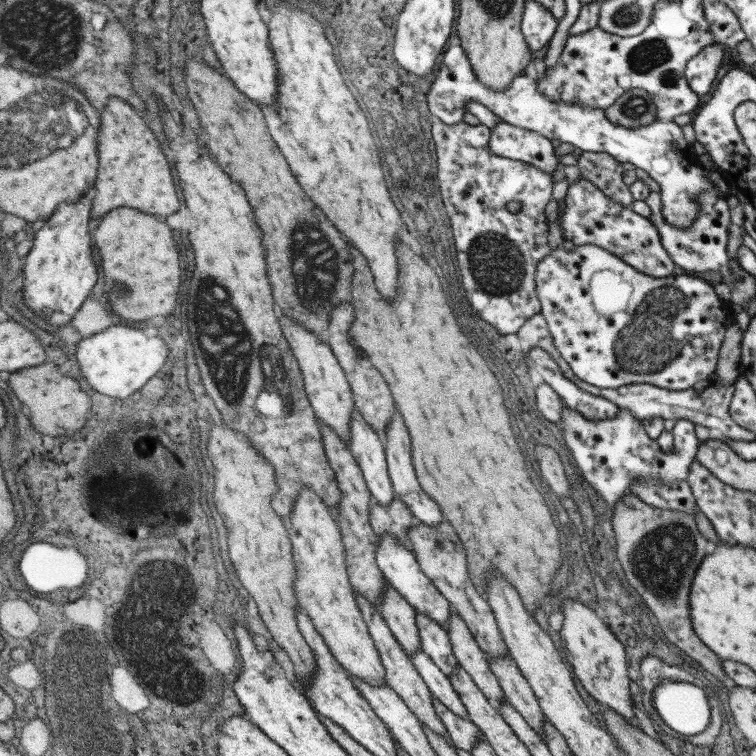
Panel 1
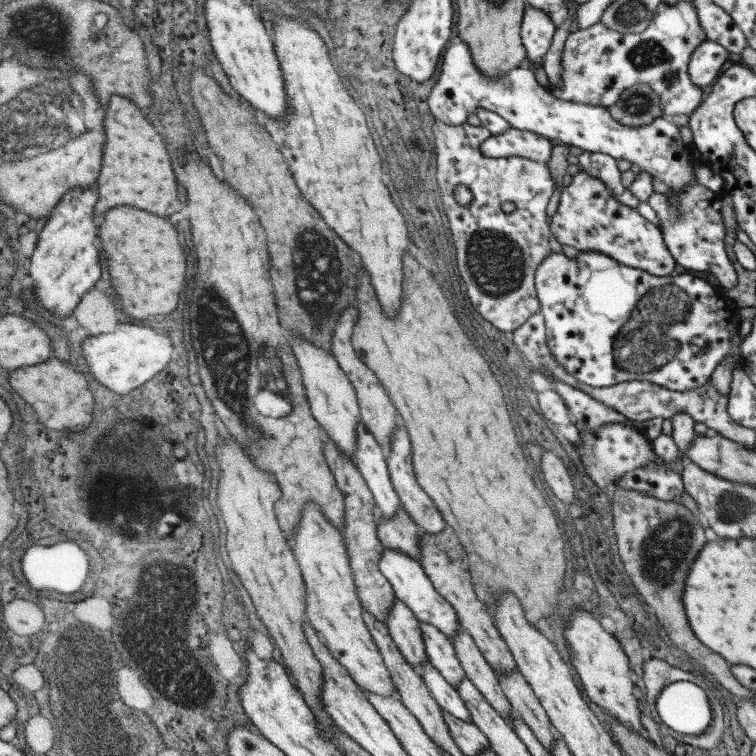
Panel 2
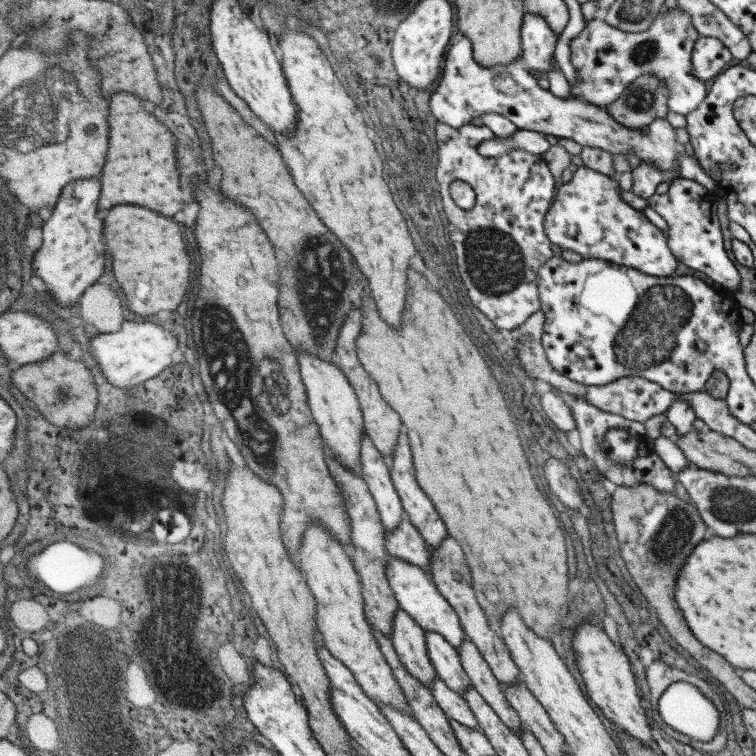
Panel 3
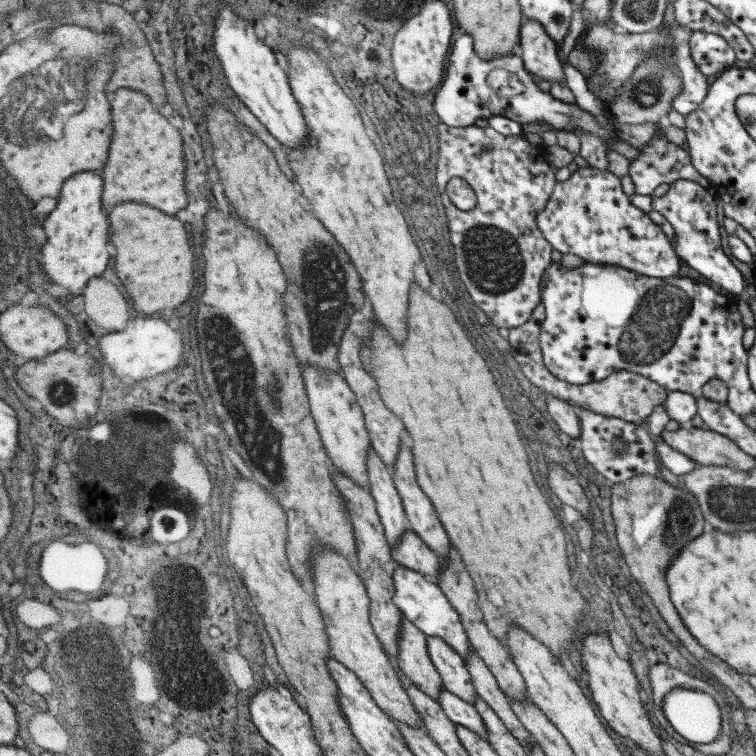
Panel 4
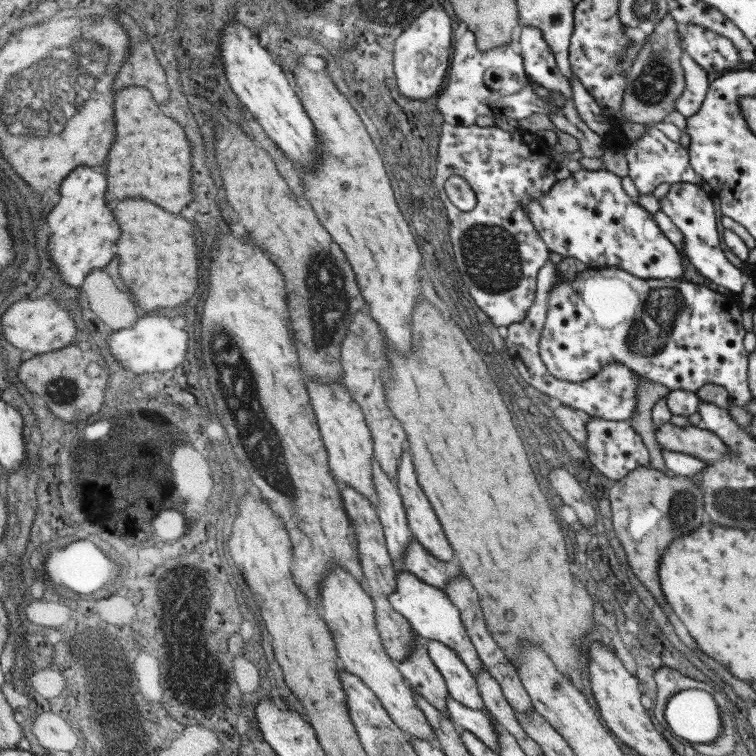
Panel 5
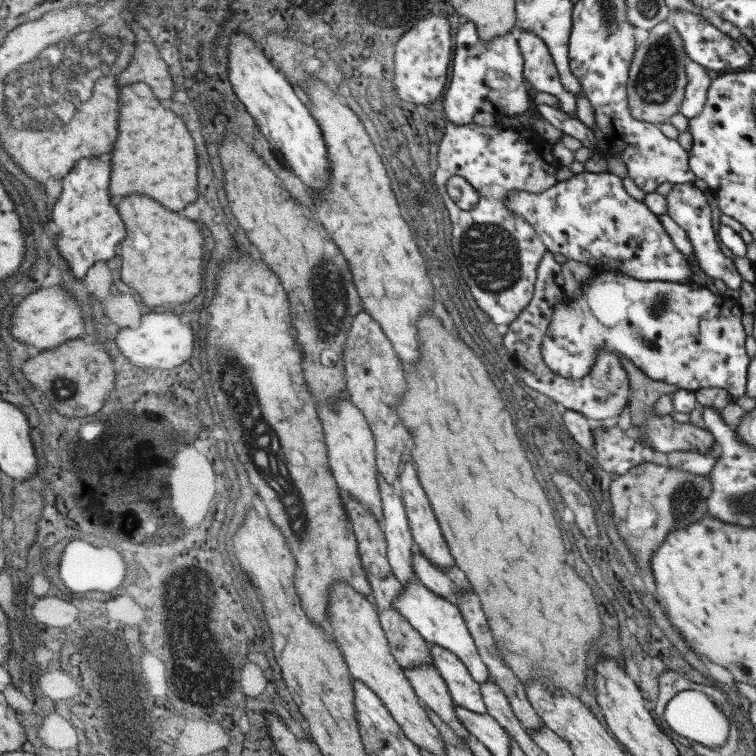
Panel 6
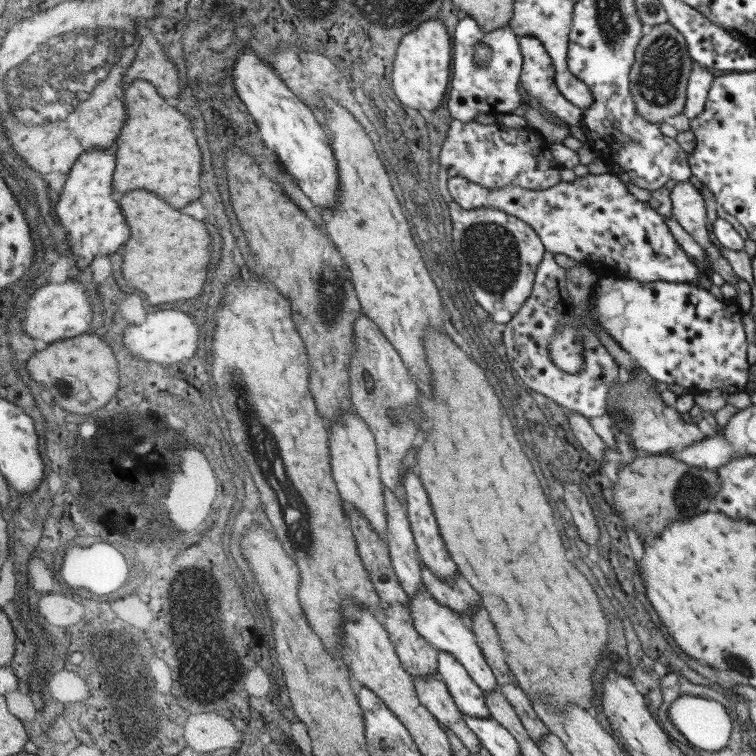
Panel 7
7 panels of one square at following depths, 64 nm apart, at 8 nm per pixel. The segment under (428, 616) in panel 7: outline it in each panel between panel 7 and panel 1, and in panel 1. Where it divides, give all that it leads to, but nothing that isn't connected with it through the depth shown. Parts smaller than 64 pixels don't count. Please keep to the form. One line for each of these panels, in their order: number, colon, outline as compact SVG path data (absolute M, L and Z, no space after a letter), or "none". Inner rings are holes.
1: M385 534L381 538L381 544L379 544L379 552L377 552L377 558L379 558L379 568L381 572L387 576L387 582L391 584L391 588L395 588L413 608L417 614L423 614L423 616L429 616L431 620L439 622L443 628L449 624L449 614L451 614L451 604L449 600L445 600L437 588L433 588L433 584L421 574L419 570L419 564L413 556L413 552L403 546L401 542L397 542L393 538L393 534Z
2: M387 548L383 558L381 558L381 572L383 576L387 576L391 588L393 588L393 594L395 594L395 600L401 600L409 610L413 610L415 618L419 622L427 622L427 624L433 624L437 626L441 632L445 632L445 636L451 640L455 634L457 634L457 614L455 610L451 608L451 604L431 586L431 582L427 580L427 576L423 574L421 570L421 564L413 558L409 558L407 554L399 552L399 550L391 550Z
3: M389 556L391 562L387 564L387 578L391 580L391 588L395 592L397 604L399 608L403 608L407 614L411 614L411 618L425 630L425 632L437 632L443 634L443 638L459 650L461 642L465 640L465 632L459 624L459 616L455 614L455 610L449 606L449 602L437 592L435 584L429 580L429 574L419 570L415 564L407 564L395 556Z
4: M395 564L393 580L395 580L395 596L393 596L393 602L401 610L401 614L417 630L421 630L425 636L439 636L443 642L447 642L465 660L467 654L469 654L469 650L471 650L469 648L469 638L467 638L467 634L463 630L463 624L459 622L457 610L449 604L447 596L437 588L437 584L429 582L421 574L415 574L409 568L399 566L399 564Z
5: M407 570L405 572L399 572L397 576L397 582L399 582L399 588L395 594L391 594L391 606L403 614L403 618L407 618L407 622L411 624L411 628L417 632L417 636L423 636L425 640L437 640L437 642L443 642L445 646L449 646L451 650L455 650L455 654L463 660L463 664L467 666L467 670L473 674L479 674L481 668L483 668L483 662L479 660L477 652L475 652L475 646L471 644L471 638L469 634L465 632L463 628L463 622L461 622L461 616L459 616L459 610L457 606L451 604L451 600L445 596L443 590L439 588L433 588L433 586L427 586L425 582L417 580L413 574L409 574Z
6: M409 582L407 586L403 586L403 594L399 598L395 598L393 608L397 608L401 612L401 616L405 616L409 620L409 624L421 634L421 638L427 644L437 644L437 646L453 652L467 666L467 672L471 674L471 678L477 684L491 680L491 674L489 674L487 666L483 664L483 660L479 658L477 646L475 646L475 642L467 630L467 624L459 612L459 606L451 604L449 600L445 600L439 594L429 592L429 588L421 586L419 582Z

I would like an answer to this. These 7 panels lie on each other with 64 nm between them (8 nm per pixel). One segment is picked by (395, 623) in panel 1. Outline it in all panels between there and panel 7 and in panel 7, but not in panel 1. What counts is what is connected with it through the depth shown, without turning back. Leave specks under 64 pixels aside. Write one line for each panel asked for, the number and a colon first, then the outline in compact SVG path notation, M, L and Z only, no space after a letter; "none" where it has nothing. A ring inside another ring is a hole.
2: M393 600L391 614L387 618L387 626L393 634L393 642L397 644L399 652L417 672L417 668L425 662L427 654L423 648L419 620L415 618L413 610L409 610L401 600Z
3: M397 608L393 616L391 638L399 660L409 670L409 674L417 678L427 690L431 690L431 682L437 678L437 672L427 656L425 630L403 608Z
4: M401 616L401 632L397 646L399 650L395 658L403 674L411 678L411 682L419 690L427 692L437 702L443 682L427 654L427 636L421 630L417 630L405 616Z
5: M415 632L415 648L403 662L395 662L395 664L399 672L403 672L403 678L409 684L409 688L413 692L419 692L423 698L427 698L427 702L431 702L437 710L441 710L449 718L445 708L445 700L449 692L447 692L443 676L435 668L433 660L427 656L425 638L417 636Z
6: M429 664L429 666L413 666L413 668L403 668L403 670L405 670L405 676L411 682L419 702L423 704L423 708L433 710L443 722L447 722L447 726L451 730L455 730L455 736L467 738L467 730L463 728L463 724L459 722L459 718L453 712L455 710L453 698L447 690L445 680L437 672L437 668L433 664Z
7: M437 676L431 678L413 678L415 688L417 688L417 696L419 702L427 708L427 712L431 712L435 716L435 720L449 732L453 732L471 754L479 754L479 746L481 742L477 740L477 736L469 730L469 726L465 726L459 708L455 706L447 686L443 684L443 680L439 680Z

